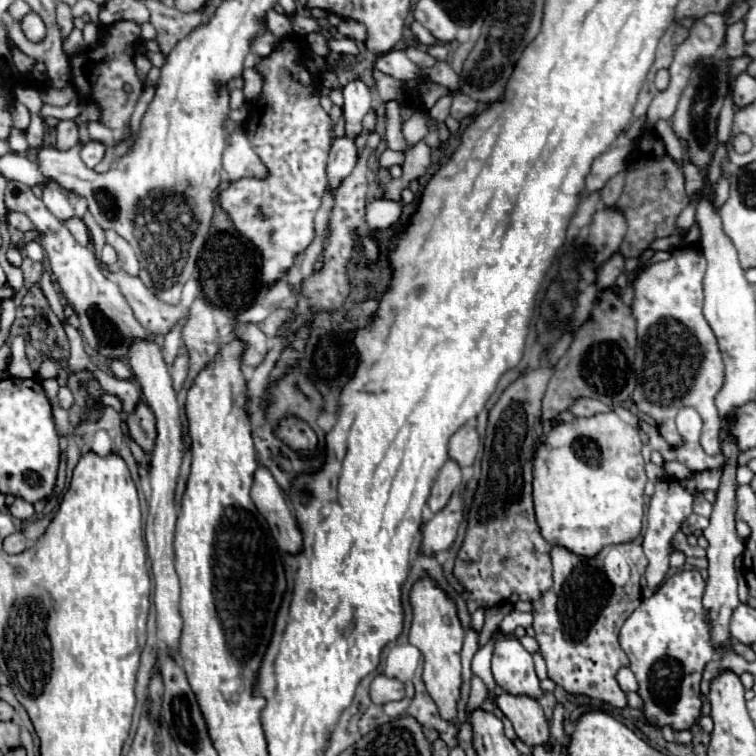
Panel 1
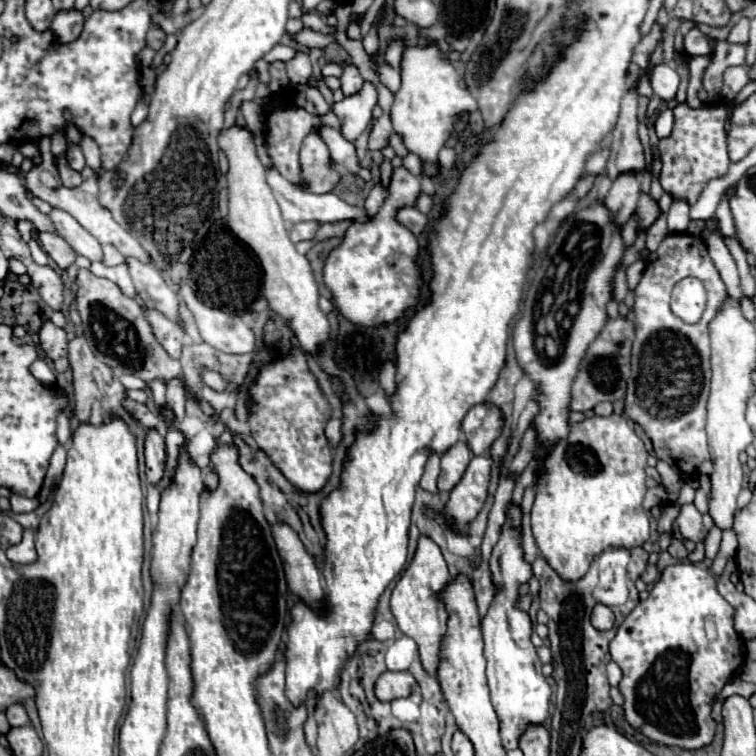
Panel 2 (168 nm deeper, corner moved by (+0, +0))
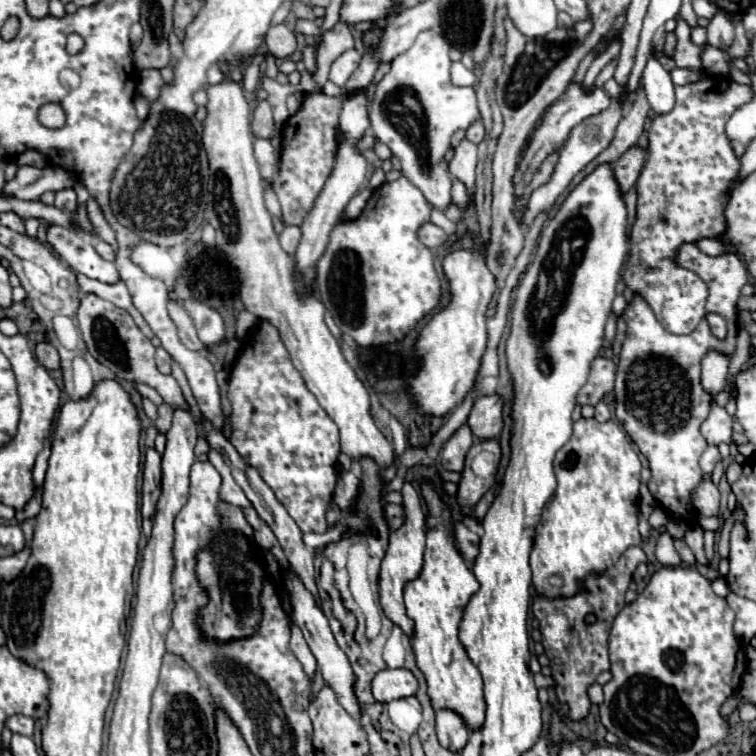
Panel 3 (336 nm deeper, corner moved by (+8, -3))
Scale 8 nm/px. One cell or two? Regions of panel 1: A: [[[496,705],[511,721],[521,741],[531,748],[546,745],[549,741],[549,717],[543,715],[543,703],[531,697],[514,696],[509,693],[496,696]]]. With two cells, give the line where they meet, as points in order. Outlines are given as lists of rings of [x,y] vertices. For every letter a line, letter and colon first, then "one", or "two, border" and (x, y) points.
A: one

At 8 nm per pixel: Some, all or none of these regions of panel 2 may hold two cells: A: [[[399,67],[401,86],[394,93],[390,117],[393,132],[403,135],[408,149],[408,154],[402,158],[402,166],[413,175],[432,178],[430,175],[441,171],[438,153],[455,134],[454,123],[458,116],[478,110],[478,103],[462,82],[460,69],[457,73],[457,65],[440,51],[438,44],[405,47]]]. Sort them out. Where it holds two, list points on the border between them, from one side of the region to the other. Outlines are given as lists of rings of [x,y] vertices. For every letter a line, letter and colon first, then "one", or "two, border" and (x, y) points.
A: two, border (408, 152), (413, 152), (422, 161), (422, 174)

